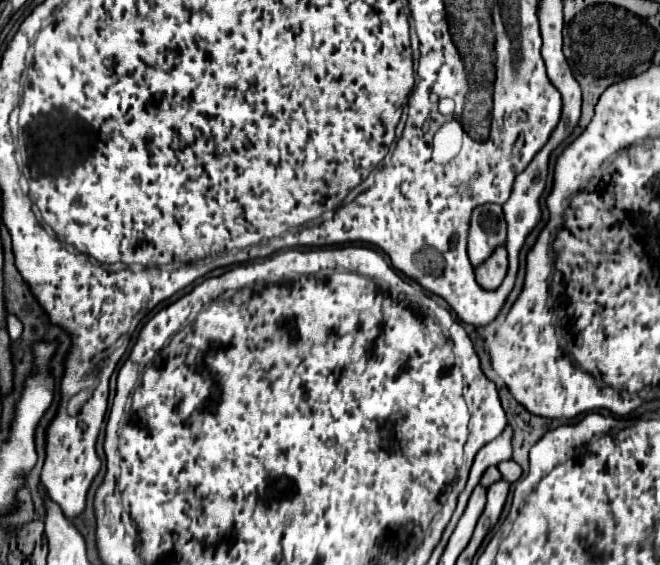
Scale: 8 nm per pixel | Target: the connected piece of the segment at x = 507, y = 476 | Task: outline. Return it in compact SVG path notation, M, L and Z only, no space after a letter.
M506 460L506 462L498 464L498 468L502 472L502 478L508 482L516 482L522 476L522 468L518 464L514 464L514 460Z

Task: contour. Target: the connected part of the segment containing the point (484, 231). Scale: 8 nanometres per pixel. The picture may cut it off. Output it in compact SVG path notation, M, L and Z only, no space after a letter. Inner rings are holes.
M482 204L476 206L470 218L468 232L468 258L472 266L480 266L496 246L506 242L506 222L502 206Z

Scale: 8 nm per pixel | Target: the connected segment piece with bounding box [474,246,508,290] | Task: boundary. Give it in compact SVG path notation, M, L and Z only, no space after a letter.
M498 248L498 252L494 252L494 256L490 256L490 260L486 260L486 264L482 264L482 268L474 268L476 270L476 280L482 288L486 290L496 290L508 270L508 258L506 258L506 248Z

